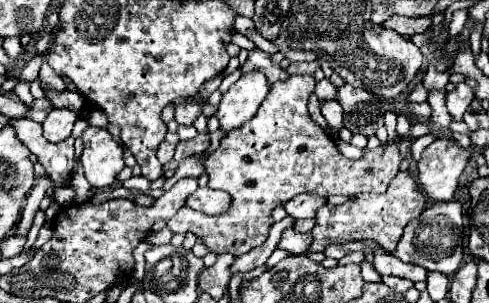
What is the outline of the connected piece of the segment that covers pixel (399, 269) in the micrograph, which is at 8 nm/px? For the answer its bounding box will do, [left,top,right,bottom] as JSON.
[374,251,426,281]

